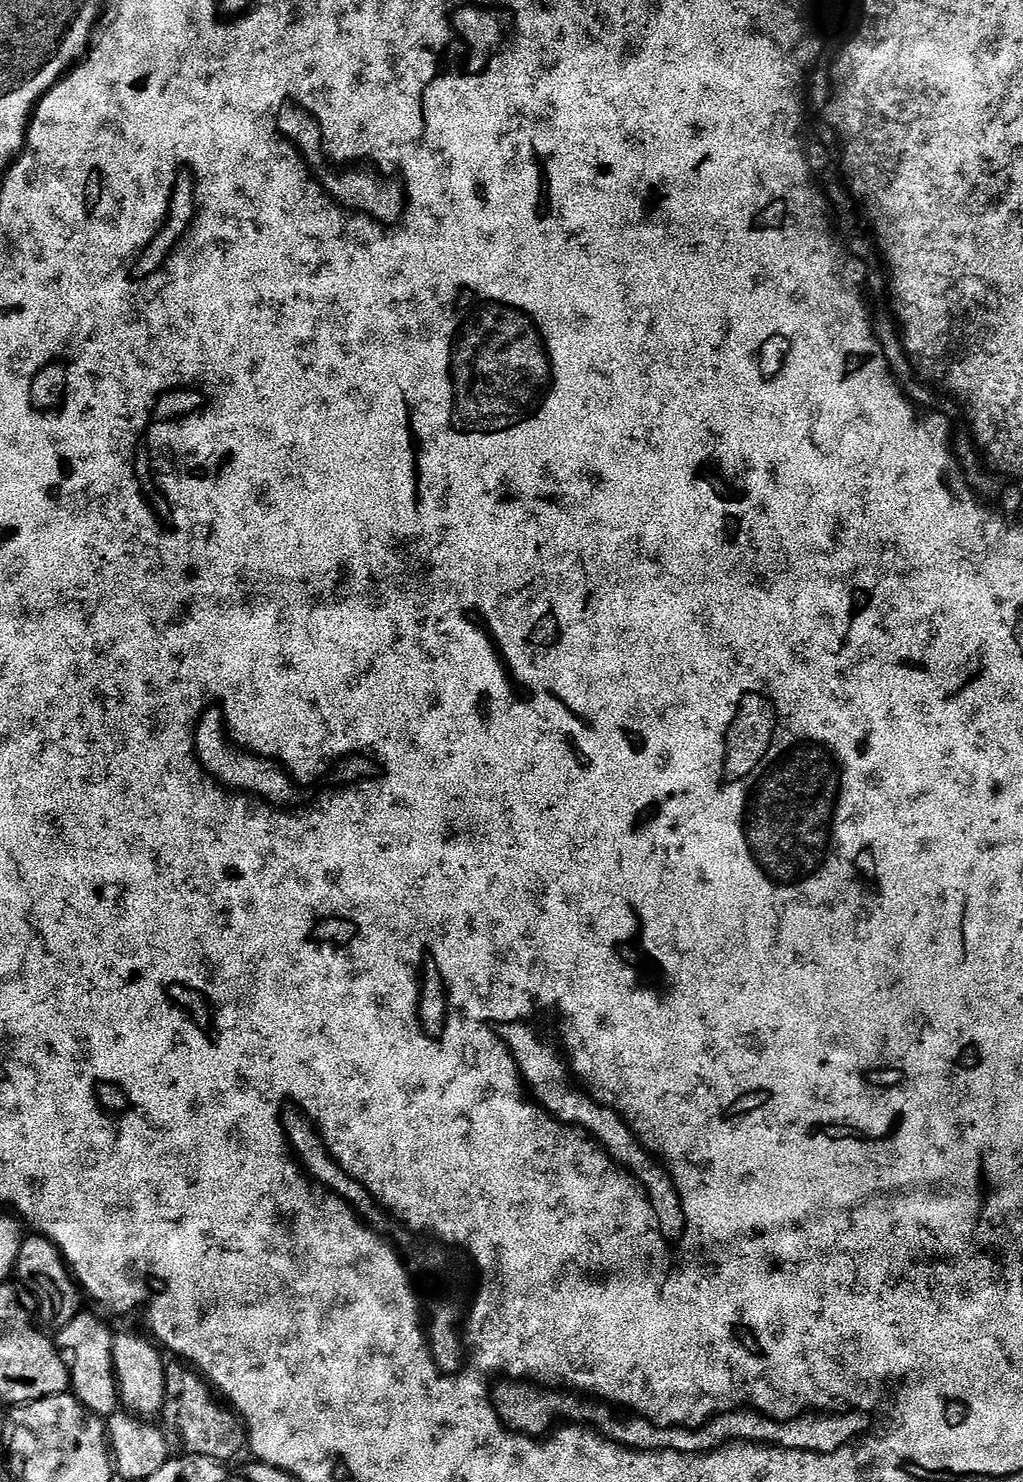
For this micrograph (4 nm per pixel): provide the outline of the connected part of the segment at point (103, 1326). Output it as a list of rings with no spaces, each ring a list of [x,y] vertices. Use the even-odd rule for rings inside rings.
[[[82,1310],[69,1326],[59,1329],[55,1335],[56,1347],[69,1356],[69,1379],[72,1394],[91,1412],[101,1418],[119,1411],[119,1388],[113,1370],[113,1329],[94,1313]],[[70,1352],[70,1354],[68,1353]]]

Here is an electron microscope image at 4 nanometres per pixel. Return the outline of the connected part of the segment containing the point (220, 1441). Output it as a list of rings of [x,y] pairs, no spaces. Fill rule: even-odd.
[[[183,1362],[172,1363],[164,1370],[166,1402],[162,1420],[170,1432],[172,1427],[171,1435],[176,1435],[184,1443],[183,1451],[189,1456],[205,1456],[221,1462],[232,1460],[240,1451],[245,1451],[246,1429],[243,1420],[217,1399],[208,1381],[195,1368]]]

